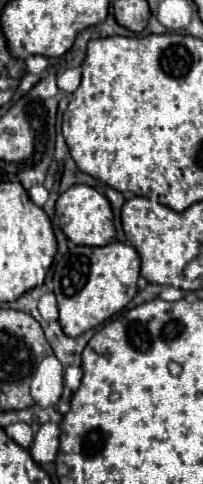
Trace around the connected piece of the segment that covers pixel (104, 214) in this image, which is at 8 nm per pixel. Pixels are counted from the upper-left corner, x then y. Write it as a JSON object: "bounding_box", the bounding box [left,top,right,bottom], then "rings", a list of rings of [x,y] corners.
{"bounding_box":[56,185,114,247],"rings":[[[74,185],[68,191],[64,191],[56,201],[56,217],[60,219],[60,227],[64,235],[76,245],[102,247],[102,245],[108,245],[114,237],[110,201],[88,185]]]}

